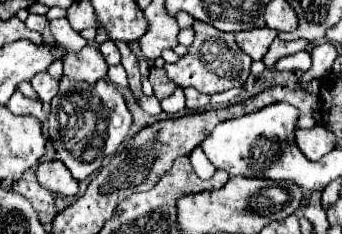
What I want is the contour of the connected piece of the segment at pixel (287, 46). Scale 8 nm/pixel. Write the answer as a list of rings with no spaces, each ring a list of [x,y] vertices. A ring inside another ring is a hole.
[[[275,39],[273,45],[269,47],[267,55],[263,57],[263,63],[267,65],[267,69],[271,69],[277,59],[281,57],[287,57],[287,55],[293,55],[293,53],[299,53],[299,51],[311,51],[313,49],[313,43],[311,41],[303,41],[303,39],[297,39],[297,41],[281,41],[281,39]]]

